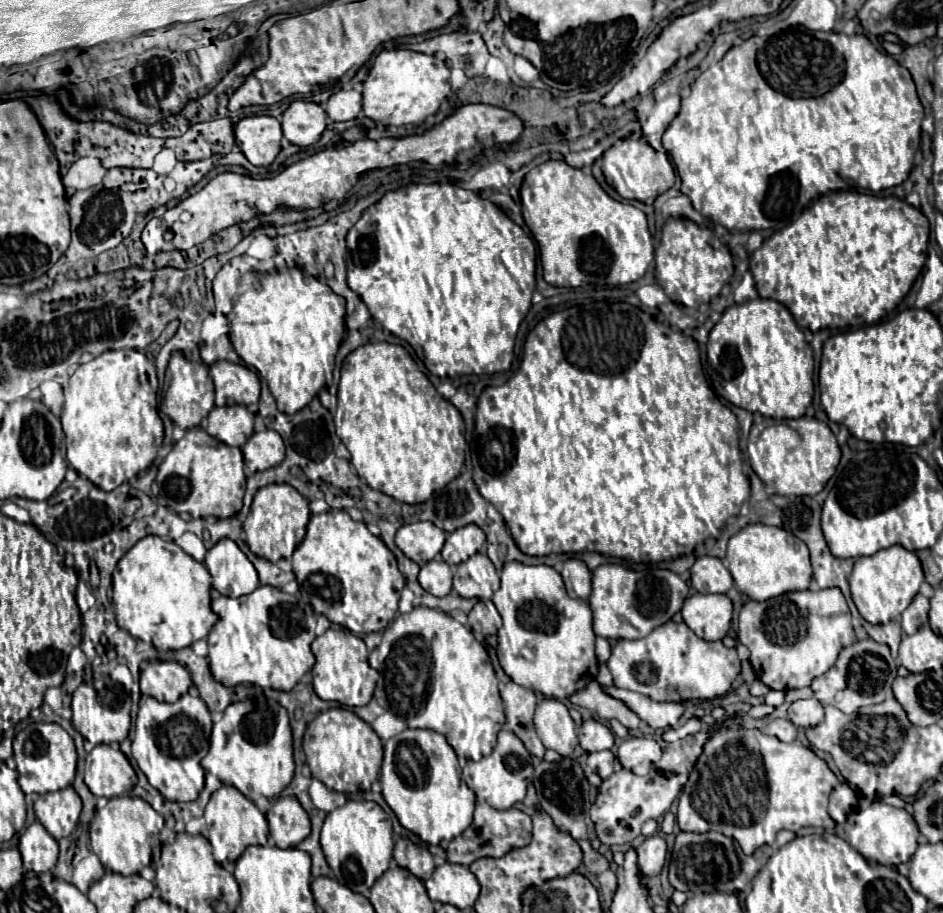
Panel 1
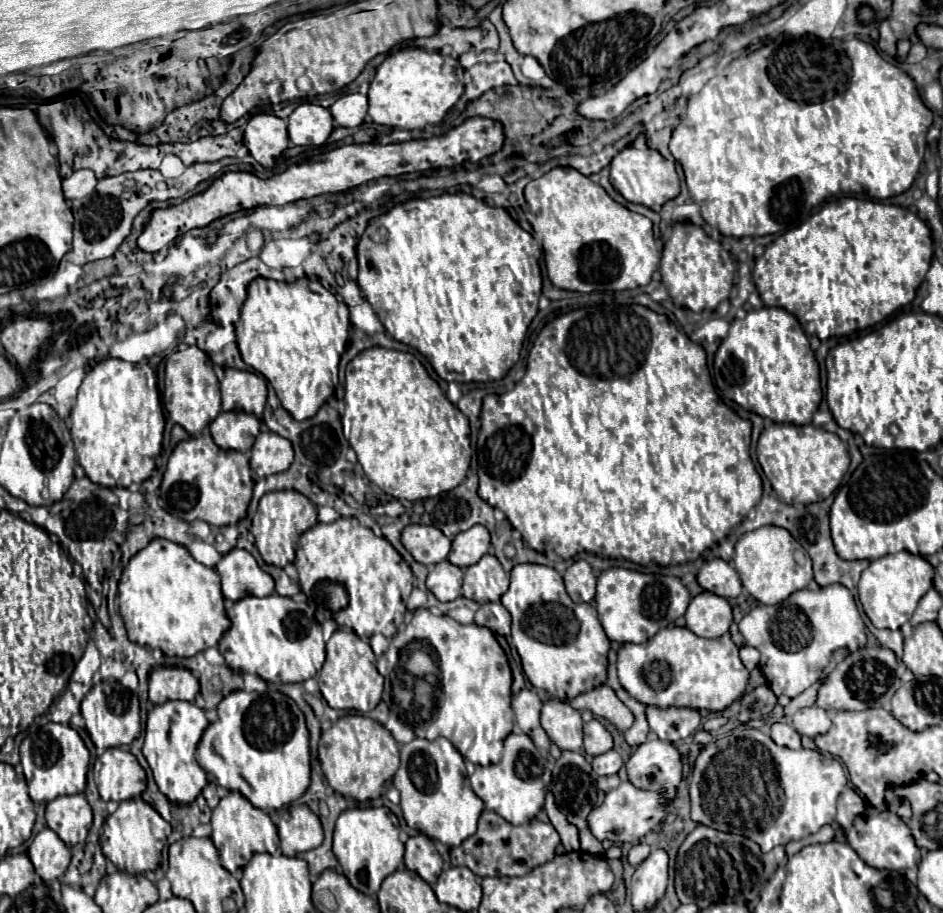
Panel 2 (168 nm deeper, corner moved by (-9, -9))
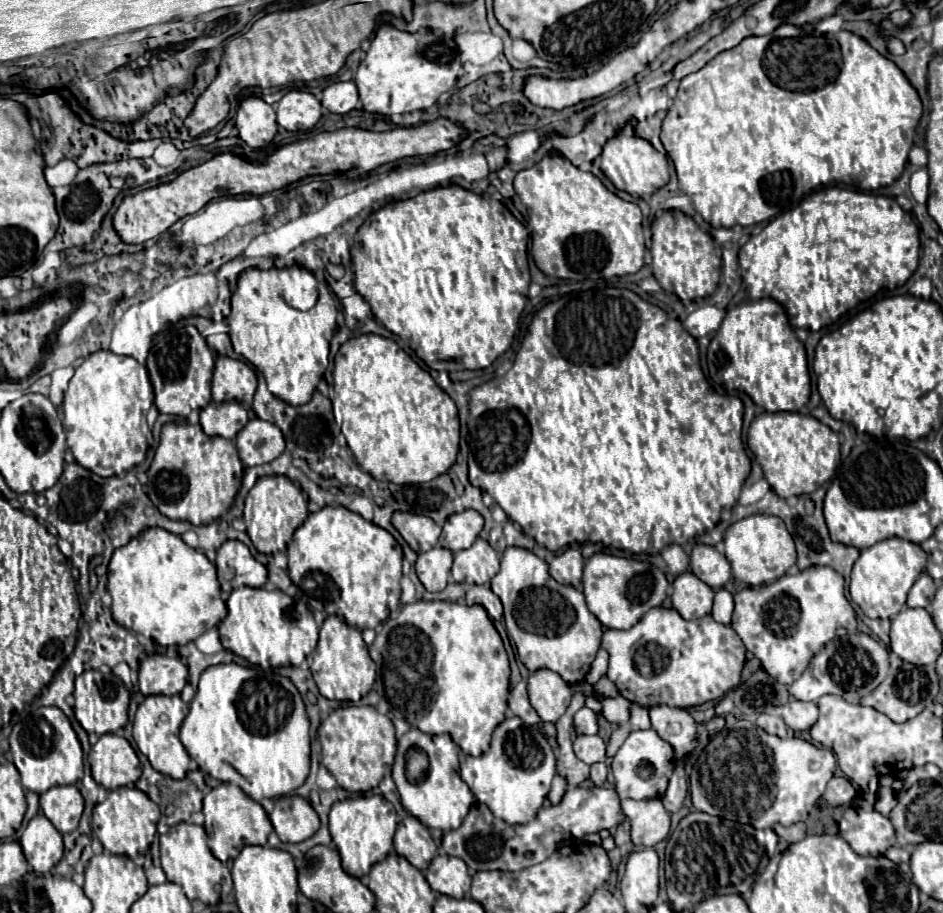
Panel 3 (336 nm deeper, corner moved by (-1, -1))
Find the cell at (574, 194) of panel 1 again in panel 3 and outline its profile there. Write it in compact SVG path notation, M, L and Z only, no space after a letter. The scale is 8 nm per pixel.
M558 153L524 169L514 179L514 189L528 209L530 253L544 275L570 281L610 279L638 273L644 267L647 247L638 205L610 193L598 177L574 167Z

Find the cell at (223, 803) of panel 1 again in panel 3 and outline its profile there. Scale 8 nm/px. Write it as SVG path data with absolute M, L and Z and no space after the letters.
M220 783L214 787L203 799L202 812L206 817L204 829L210 837L210 849L222 863L234 859L246 845L266 845L268 835L274 831L262 805L258 805L238 785L232 783Z

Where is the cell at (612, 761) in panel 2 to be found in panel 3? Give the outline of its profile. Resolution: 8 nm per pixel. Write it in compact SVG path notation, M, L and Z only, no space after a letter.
M580 735L574 741L574 751L576 757L588 765L606 761L606 743L598 735Z

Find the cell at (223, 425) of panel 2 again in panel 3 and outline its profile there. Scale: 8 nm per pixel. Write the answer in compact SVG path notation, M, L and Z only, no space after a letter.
M232 401L232 403L210 403L200 411L200 425L206 435L214 437L224 437L224 439L234 439L238 431L248 423L248 411Z

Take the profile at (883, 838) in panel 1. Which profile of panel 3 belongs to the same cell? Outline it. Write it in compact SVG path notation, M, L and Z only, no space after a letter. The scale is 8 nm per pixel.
M848 807L838 825L840 837L846 839L858 855L886 855L886 851L896 845L896 831L892 821L878 811L856 811Z

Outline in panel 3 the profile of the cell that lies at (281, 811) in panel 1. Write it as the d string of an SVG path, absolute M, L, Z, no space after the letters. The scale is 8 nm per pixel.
M286 795L276 799L270 821L282 843L300 843L312 837L320 827L316 811L306 799L298 795Z

